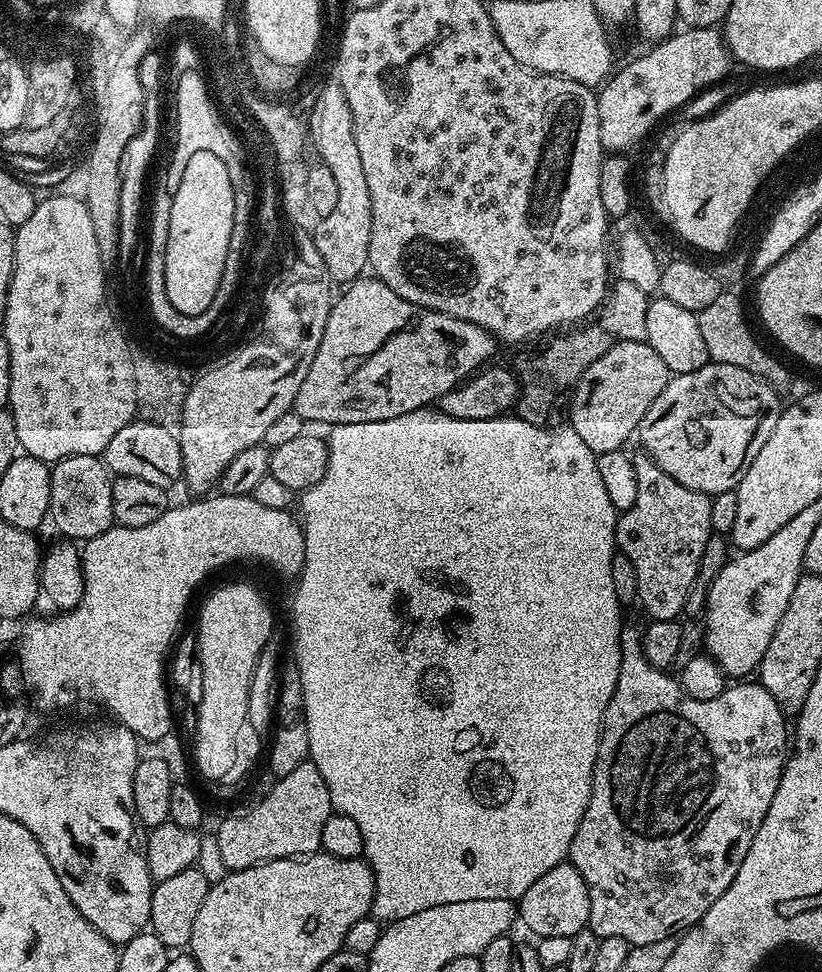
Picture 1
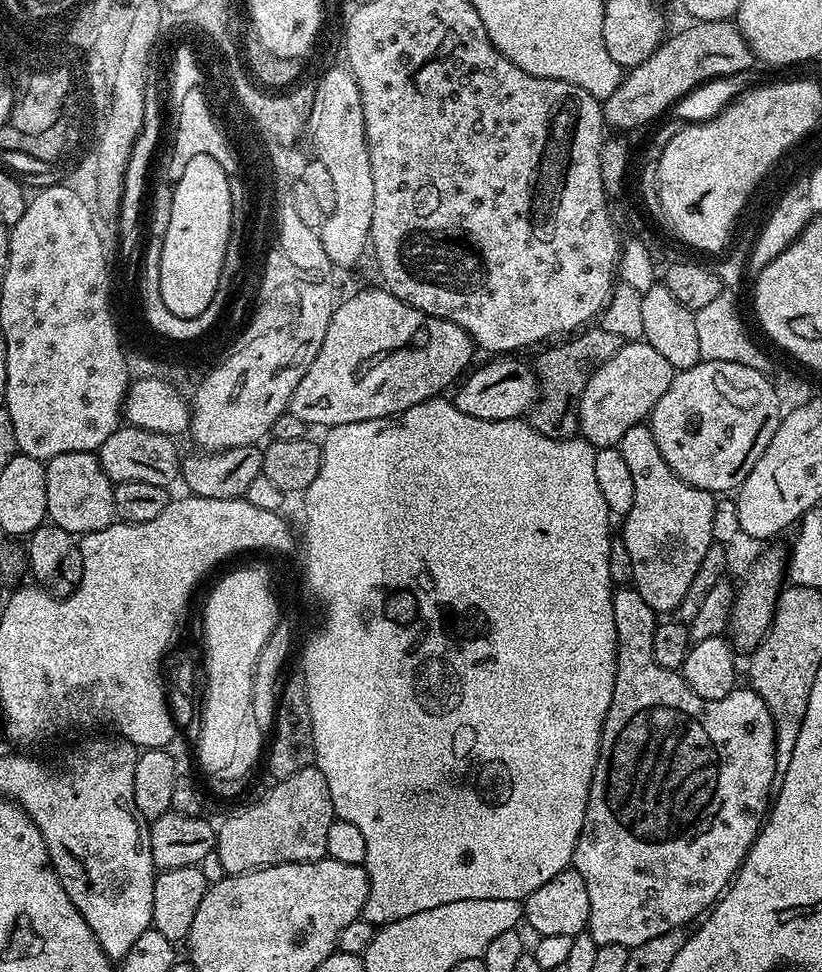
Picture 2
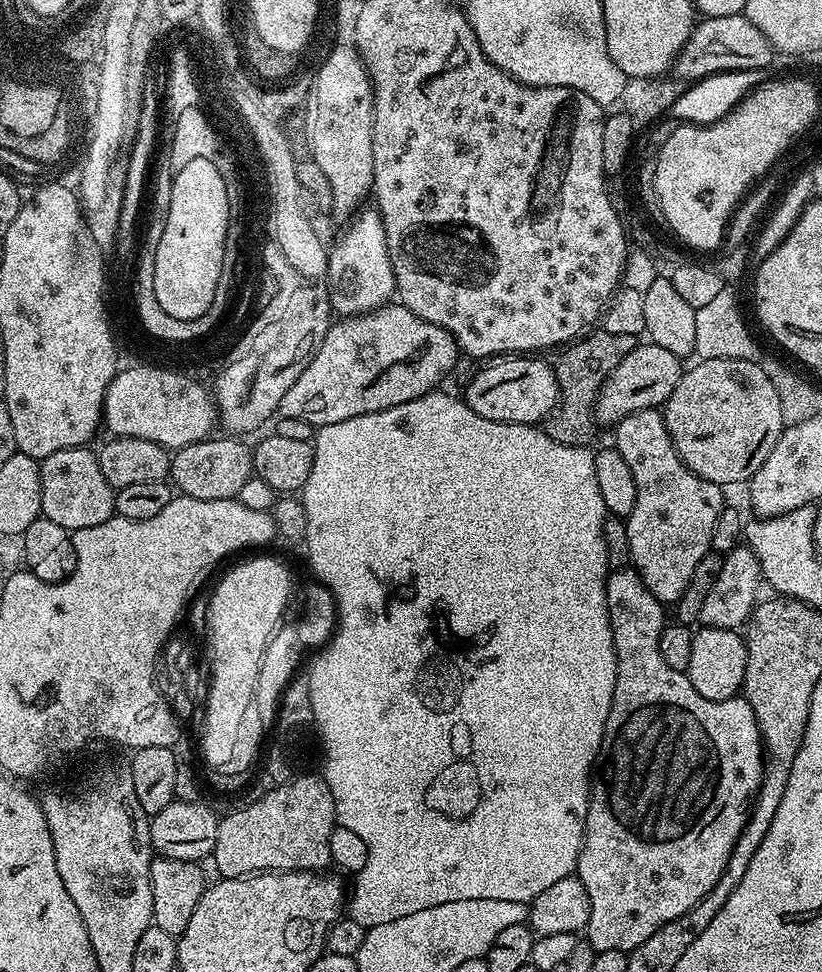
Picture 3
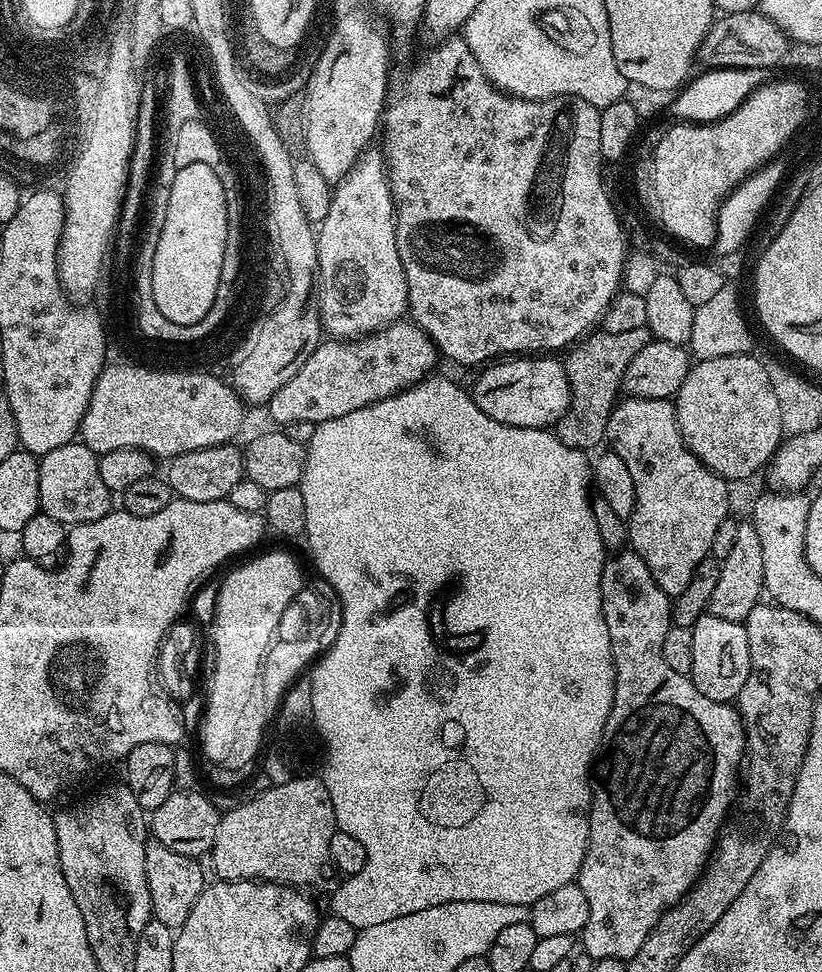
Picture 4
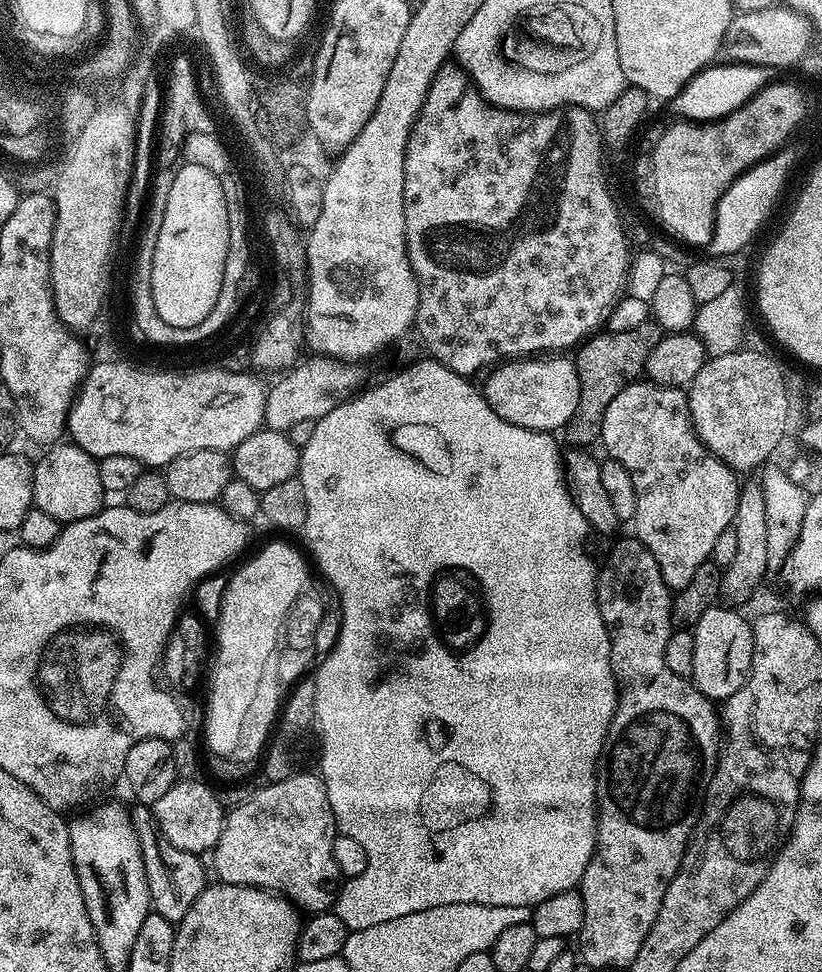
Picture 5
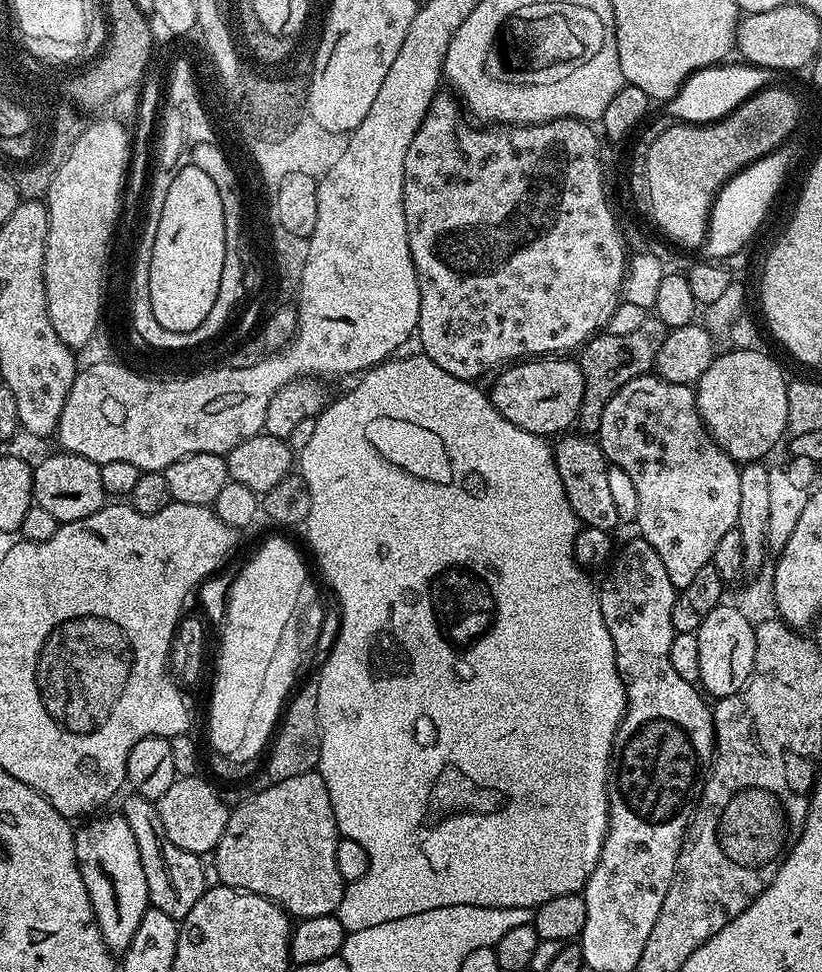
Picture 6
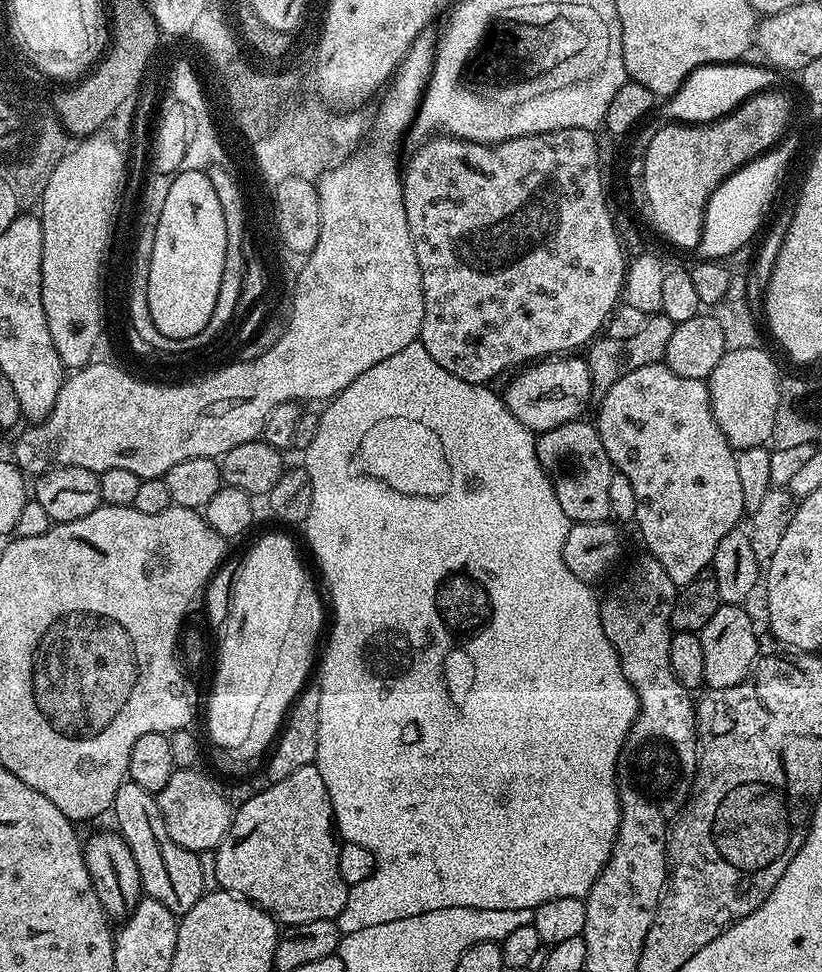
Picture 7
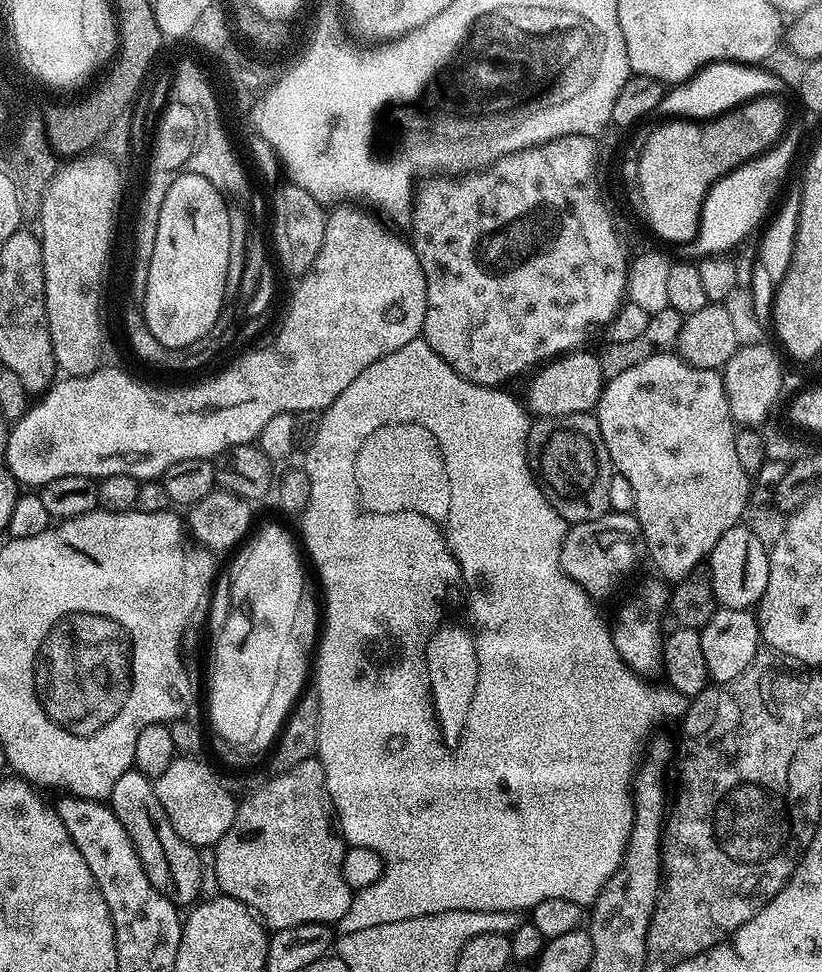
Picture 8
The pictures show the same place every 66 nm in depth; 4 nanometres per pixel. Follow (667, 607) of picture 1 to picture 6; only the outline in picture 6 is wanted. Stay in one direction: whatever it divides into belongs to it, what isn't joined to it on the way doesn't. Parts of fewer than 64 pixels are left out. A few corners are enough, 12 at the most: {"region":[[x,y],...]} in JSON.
{"region":[[628,380],[598,443],[679,590],[742,502],[687,384]]}

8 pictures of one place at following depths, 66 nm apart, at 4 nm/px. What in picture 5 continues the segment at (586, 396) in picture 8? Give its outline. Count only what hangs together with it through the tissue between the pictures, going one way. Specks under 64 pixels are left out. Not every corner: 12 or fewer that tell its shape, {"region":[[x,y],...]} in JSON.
{"region":[[564,354],[512,358],[487,373],[490,410],[555,433],[578,410]]}

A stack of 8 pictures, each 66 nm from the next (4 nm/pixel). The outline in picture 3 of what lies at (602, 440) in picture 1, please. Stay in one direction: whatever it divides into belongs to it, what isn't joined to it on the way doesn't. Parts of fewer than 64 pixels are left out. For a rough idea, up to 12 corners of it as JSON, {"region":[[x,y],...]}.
{"region":[[651,342],[614,366],[596,399],[615,426],[674,394],[681,357]]}

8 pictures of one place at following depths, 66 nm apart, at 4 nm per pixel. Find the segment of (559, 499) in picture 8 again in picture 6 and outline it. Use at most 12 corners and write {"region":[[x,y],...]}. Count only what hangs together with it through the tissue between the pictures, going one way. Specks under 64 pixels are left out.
{"region":[[564,434],[552,457],[577,521],[621,523],[610,467],[588,434]]}

